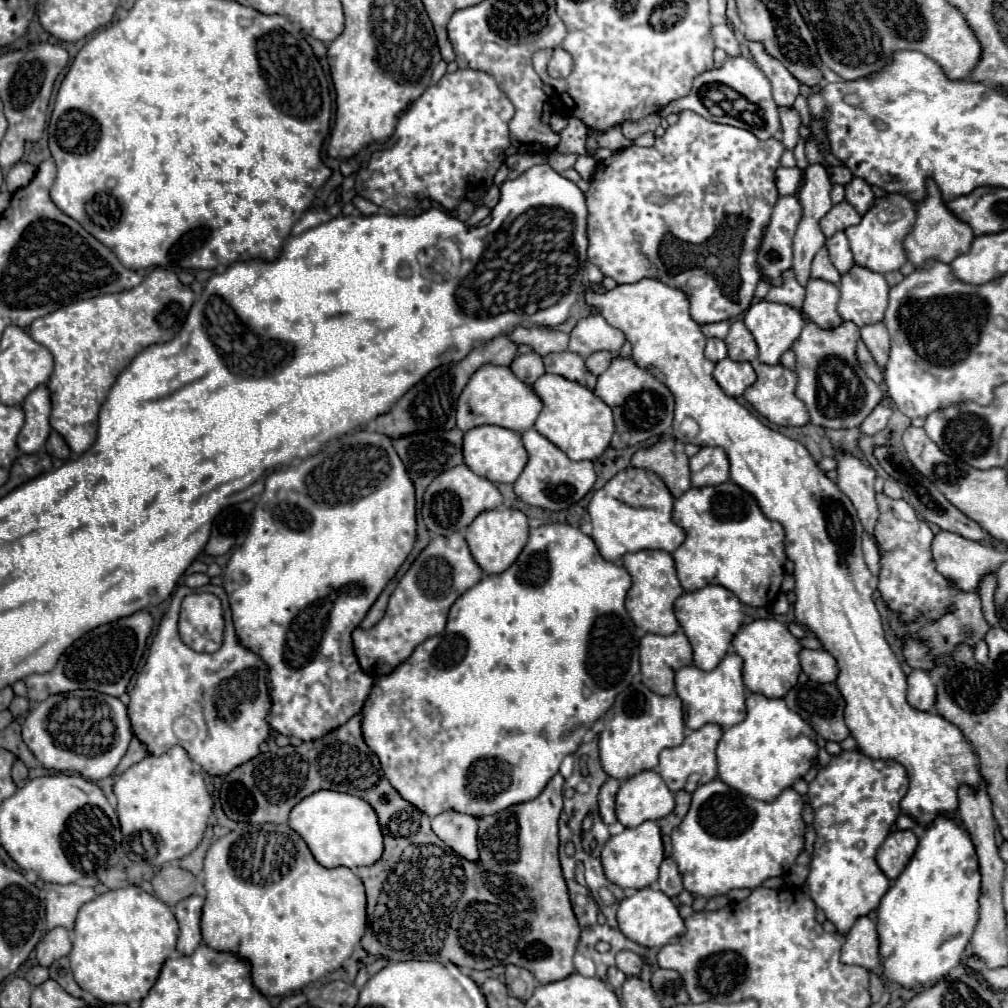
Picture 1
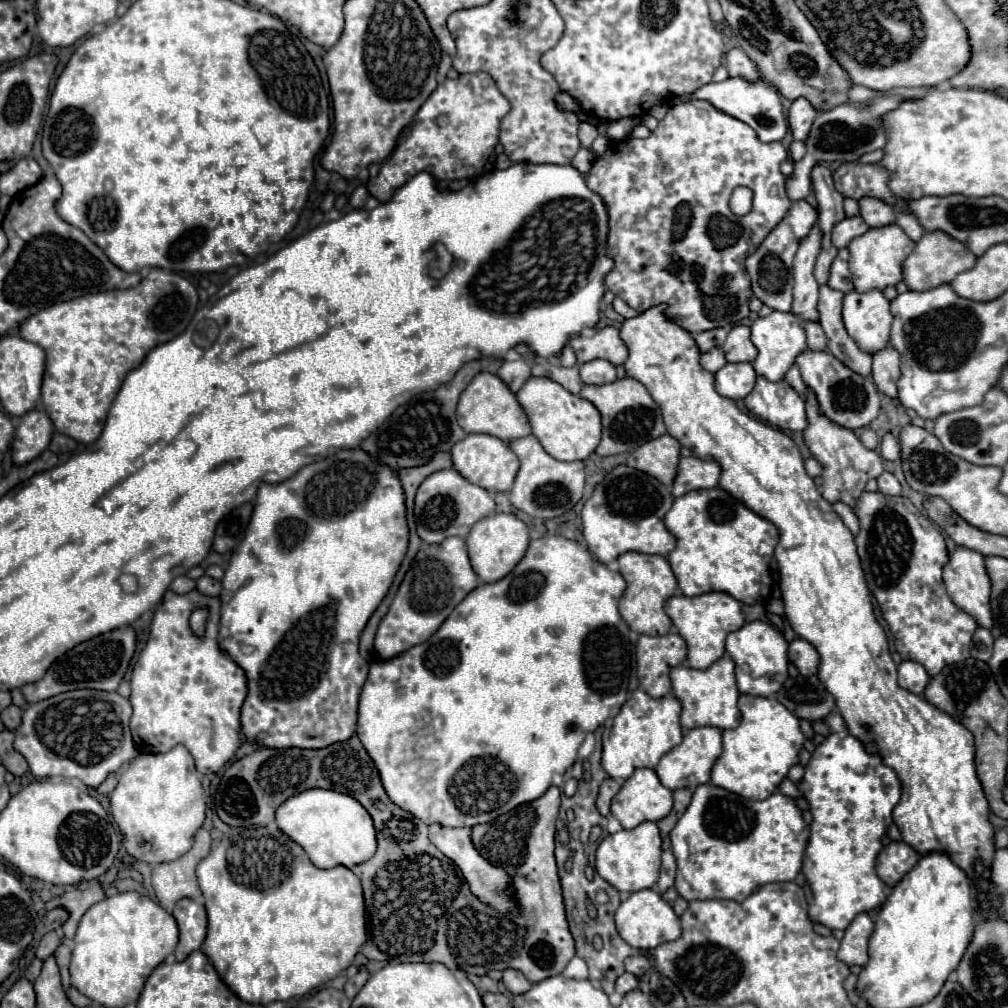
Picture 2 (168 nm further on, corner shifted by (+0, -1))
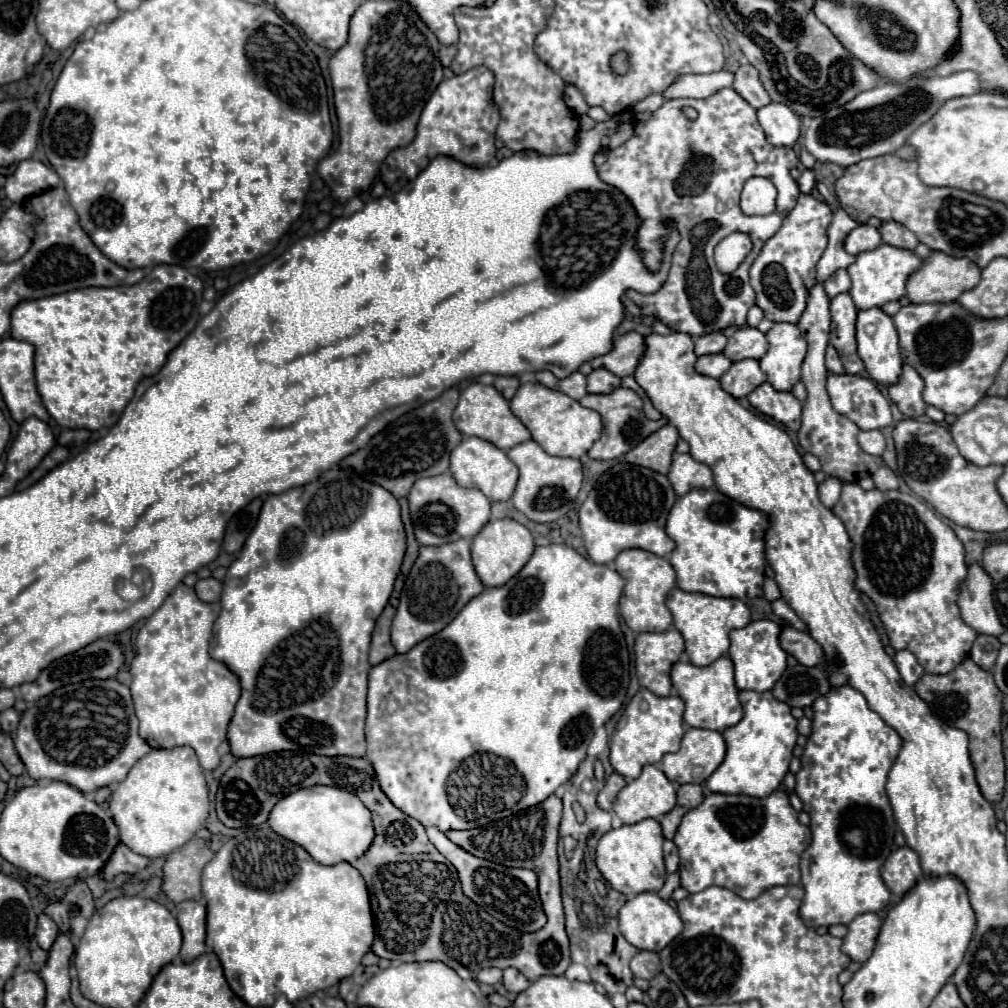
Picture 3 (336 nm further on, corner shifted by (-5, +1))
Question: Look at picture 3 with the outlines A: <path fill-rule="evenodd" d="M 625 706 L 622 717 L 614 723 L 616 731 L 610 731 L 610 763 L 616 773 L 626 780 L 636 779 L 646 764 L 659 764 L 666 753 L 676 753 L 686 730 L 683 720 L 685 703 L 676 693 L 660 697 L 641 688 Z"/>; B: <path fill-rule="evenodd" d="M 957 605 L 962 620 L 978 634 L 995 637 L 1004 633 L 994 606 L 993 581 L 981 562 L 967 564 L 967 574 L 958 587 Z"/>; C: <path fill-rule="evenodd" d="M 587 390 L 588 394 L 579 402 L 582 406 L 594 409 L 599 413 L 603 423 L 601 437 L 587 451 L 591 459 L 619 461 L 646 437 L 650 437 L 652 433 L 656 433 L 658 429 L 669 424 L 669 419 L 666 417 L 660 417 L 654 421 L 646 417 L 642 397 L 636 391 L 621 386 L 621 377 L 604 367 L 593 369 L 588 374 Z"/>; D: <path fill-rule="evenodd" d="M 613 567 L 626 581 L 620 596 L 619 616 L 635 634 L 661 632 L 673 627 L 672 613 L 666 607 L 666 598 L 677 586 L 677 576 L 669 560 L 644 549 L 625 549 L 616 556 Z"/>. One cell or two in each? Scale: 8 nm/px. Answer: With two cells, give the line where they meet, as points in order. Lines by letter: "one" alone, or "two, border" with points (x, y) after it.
A: one
B: one
C: two, border (621, 386), (617, 386), (610, 392), (588, 394)
D: one

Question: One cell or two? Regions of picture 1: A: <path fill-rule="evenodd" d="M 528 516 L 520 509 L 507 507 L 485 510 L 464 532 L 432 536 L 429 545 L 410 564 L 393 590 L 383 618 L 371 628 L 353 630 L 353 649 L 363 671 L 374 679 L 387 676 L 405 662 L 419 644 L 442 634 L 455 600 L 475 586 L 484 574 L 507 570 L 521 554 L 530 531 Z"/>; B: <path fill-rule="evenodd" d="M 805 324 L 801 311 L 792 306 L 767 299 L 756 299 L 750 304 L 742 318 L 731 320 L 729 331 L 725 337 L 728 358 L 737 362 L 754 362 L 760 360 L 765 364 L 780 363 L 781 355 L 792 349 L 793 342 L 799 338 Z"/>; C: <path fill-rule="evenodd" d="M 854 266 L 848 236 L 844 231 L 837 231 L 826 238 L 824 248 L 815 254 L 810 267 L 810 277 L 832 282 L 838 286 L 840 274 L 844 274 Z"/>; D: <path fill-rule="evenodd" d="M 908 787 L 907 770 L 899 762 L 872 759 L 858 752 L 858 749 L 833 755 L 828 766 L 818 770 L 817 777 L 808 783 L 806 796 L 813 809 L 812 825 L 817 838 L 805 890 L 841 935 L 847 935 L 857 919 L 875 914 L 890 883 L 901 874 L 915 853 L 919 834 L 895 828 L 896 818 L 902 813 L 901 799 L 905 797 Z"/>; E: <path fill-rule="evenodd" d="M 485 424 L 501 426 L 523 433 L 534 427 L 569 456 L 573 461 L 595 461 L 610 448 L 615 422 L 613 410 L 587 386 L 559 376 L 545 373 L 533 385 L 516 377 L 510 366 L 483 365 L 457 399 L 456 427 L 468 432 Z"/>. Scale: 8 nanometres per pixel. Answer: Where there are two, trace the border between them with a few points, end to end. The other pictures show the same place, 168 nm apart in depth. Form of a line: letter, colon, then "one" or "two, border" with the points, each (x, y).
A: two, border (463, 532), (463, 537), (472, 558), (485, 573)
B: two, border (742, 318), (741, 321), (756, 343), (758, 358)
C: two, border (824, 246), (830, 262), (840, 273)
D: two, border (895, 828), (878, 846), (875, 854), (878, 868), (891, 881)
E: two, border (532, 385), (532, 389), (542, 402), (542, 407), (533, 424), (534, 426)

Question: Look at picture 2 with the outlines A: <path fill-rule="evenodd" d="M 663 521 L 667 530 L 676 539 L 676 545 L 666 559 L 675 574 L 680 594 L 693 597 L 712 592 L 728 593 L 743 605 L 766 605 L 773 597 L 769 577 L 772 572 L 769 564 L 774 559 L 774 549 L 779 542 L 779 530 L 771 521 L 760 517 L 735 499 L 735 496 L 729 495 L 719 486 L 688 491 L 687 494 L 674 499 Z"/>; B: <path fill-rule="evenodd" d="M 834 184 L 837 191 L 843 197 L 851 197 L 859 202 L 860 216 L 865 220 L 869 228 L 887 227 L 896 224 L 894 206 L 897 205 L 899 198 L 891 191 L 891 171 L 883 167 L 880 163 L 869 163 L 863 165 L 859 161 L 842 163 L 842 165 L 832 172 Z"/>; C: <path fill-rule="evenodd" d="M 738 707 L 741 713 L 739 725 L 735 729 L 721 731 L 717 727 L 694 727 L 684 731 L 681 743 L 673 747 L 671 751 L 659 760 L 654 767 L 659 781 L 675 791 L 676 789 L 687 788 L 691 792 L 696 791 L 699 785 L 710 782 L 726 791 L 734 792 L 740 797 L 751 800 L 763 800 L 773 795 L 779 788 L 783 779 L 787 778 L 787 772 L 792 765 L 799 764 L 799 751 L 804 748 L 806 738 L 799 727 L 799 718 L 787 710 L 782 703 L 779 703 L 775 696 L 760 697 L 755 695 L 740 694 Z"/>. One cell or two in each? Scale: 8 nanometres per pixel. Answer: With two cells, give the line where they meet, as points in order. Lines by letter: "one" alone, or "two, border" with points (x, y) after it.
A: one
B: two, border (858, 201), (863, 196), (873, 196), (893, 208)
C: two, border (722, 732), (721, 752), (710, 768), (710, 781)

